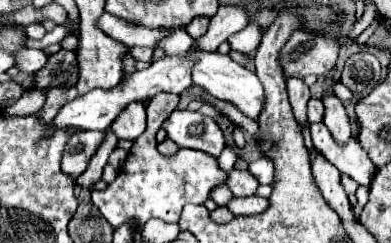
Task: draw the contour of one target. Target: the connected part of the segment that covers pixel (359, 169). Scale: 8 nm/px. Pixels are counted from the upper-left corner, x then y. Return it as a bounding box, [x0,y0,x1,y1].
[311,123,375,185]

